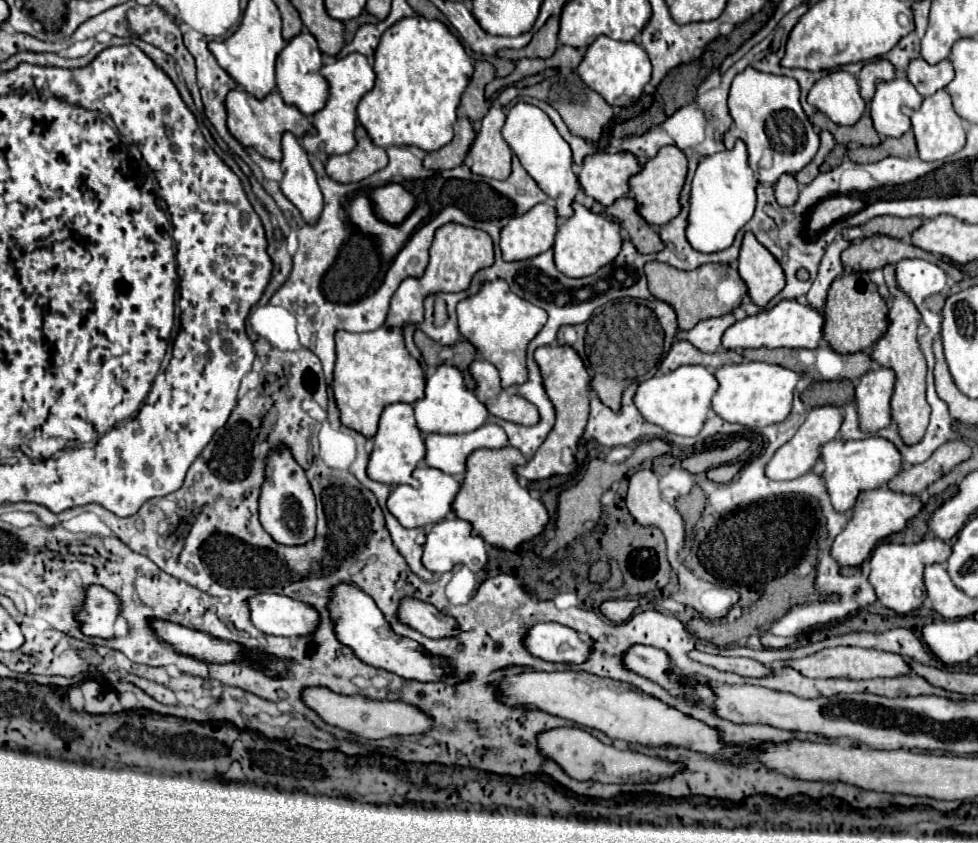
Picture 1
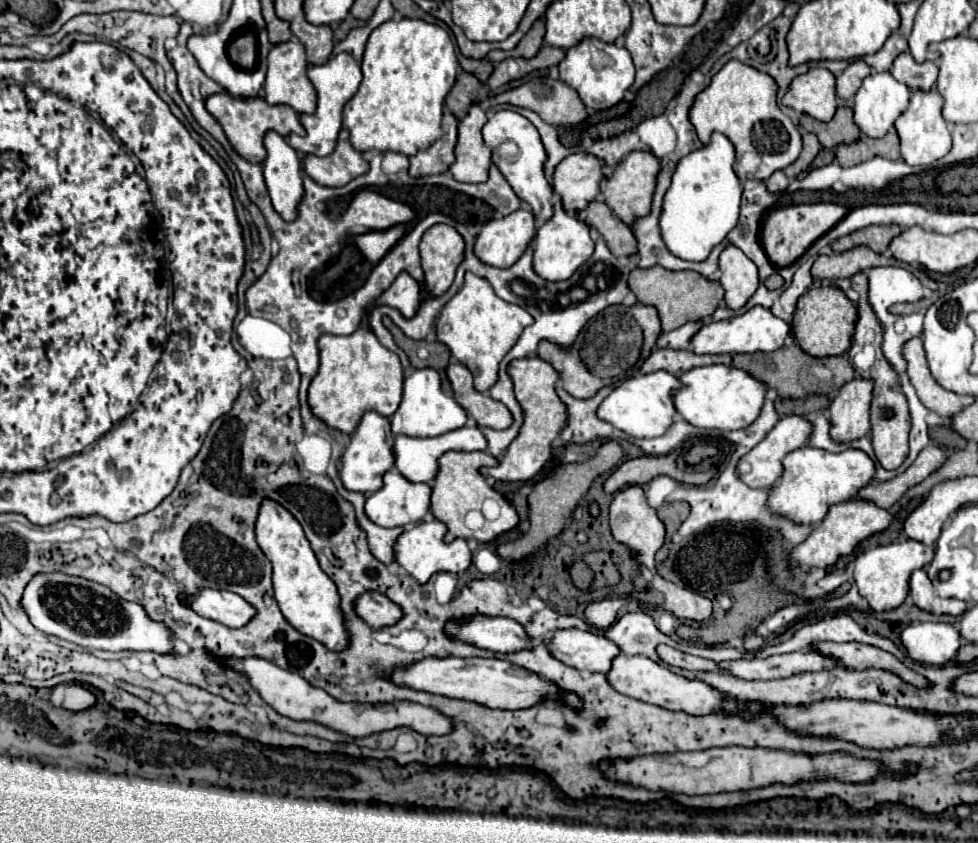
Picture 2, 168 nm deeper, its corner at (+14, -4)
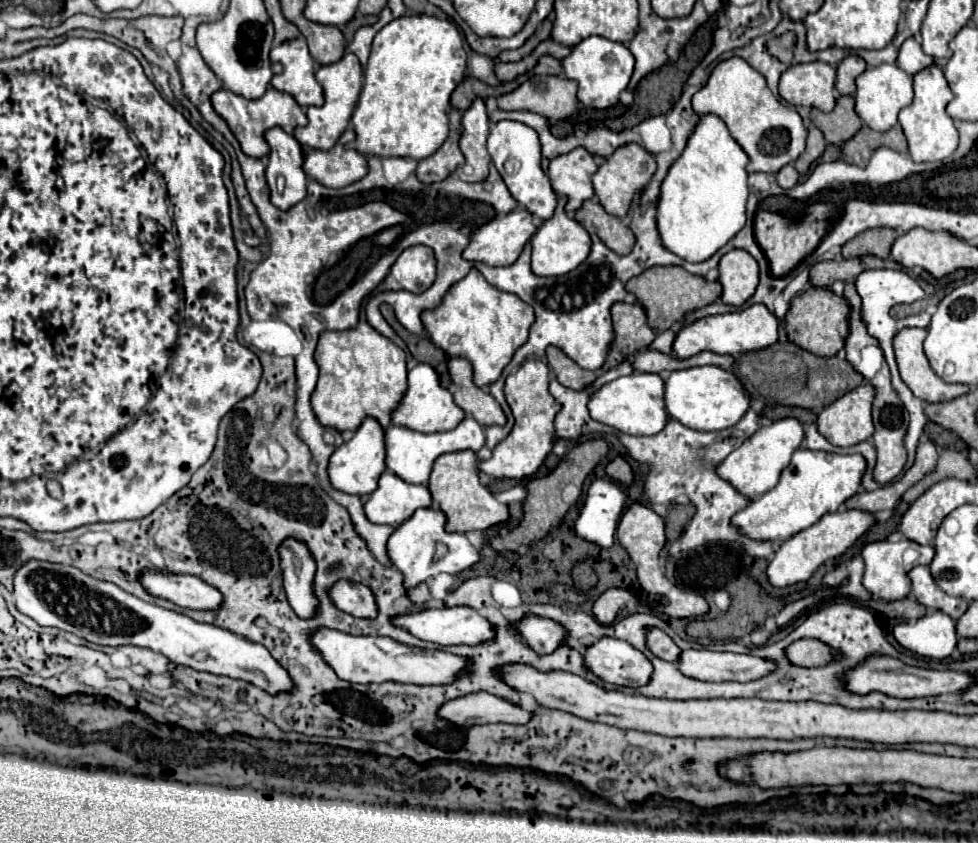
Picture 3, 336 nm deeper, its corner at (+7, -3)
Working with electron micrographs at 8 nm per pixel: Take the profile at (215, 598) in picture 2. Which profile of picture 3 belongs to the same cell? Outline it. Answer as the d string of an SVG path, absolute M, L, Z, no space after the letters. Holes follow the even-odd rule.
M145 572L145 576L141 576L141 584L145 584L149 594L171 600L181 608L219 610L223 606L223 594L197 576Z

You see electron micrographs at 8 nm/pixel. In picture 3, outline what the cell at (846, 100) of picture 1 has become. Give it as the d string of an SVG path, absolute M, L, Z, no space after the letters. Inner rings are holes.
M825 62L791 66L779 80L779 96L793 106L831 112L835 108L835 76L835 68Z

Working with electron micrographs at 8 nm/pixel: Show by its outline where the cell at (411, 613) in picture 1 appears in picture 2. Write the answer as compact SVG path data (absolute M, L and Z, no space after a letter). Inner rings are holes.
M378 591L362 593L358 597L358 601L354 601L354 611L372 629L378 629L378 627L384 627L384 625L394 625L402 617L402 609Z

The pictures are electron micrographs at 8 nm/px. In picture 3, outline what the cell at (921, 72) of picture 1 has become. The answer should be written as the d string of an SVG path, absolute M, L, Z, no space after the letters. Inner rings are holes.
M907 38L899 50L899 58L897 58L897 66L901 70L905 70L909 76L915 76L917 72L929 68L935 62L933 56L927 56L921 50L921 44L915 38Z

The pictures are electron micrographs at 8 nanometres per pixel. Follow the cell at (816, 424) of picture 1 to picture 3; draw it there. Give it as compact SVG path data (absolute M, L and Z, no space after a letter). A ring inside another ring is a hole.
M783 418L777 422L765 424L749 440L745 440L745 444L733 450L723 464L719 464L717 474L729 480L747 498L757 498L777 486L783 468L789 464L791 454L799 448L803 438L805 438L805 432L797 418Z

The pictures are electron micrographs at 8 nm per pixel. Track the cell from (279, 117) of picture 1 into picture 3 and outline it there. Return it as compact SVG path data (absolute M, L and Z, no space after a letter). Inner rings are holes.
M267 88L267 92L257 98L257 100L247 100L231 90L217 90L213 96L211 96L211 104L213 104L213 110L225 118L225 122L229 124L231 132L235 134L235 138L239 140L241 144L241 150L247 154L247 156L253 156L253 158L263 158L269 154L269 144L265 142L265 132L273 126L279 126L283 128L285 132L293 132L297 126L305 126L307 124L307 116L305 116L305 110L293 100L293 96L285 94L285 92L279 92L275 88Z

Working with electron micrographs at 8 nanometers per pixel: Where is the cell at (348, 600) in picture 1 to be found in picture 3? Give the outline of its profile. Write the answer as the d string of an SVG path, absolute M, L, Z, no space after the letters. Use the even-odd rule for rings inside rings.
M289 536L279 544L277 554L281 560L283 586L289 606L301 620L313 618L319 610L319 598L313 590L317 562L307 542Z

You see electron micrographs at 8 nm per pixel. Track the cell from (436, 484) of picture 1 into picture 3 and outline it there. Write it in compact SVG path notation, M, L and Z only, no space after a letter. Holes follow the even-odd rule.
M387 470L379 478L379 488L365 502L365 514L375 524L401 526L417 508L431 508L431 504L427 486L407 484Z

